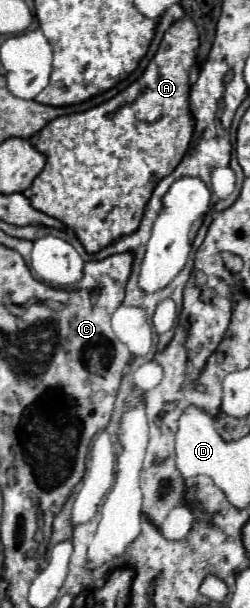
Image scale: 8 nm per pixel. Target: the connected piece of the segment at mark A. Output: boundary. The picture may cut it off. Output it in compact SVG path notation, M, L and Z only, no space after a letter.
M190 18L176 20L160 42L156 56L146 66L144 74L116 94L112 100L78 114L58 116L38 134L34 148L46 156L44 170L32 182L32 208L60 220L74 230L80 244L88 254L96 254L118 238L134 234L144 216L144 208L152 196L156 184L168 176L190 146L194 134L194 118L190 116L188 74L194 66L198 50L198 32Z

